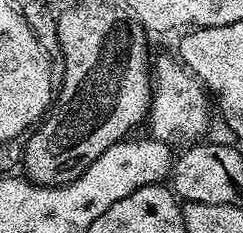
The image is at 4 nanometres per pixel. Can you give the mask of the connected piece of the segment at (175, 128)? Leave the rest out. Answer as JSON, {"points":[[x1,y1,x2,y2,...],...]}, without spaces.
{"points":[[175,57,172,58,160,58,157,62,155,59,154,85,146,126,152,129,149,130,151,137,180,148,205,137,204,129,208,126,207,102,210,102,210,98,205,87]]}

